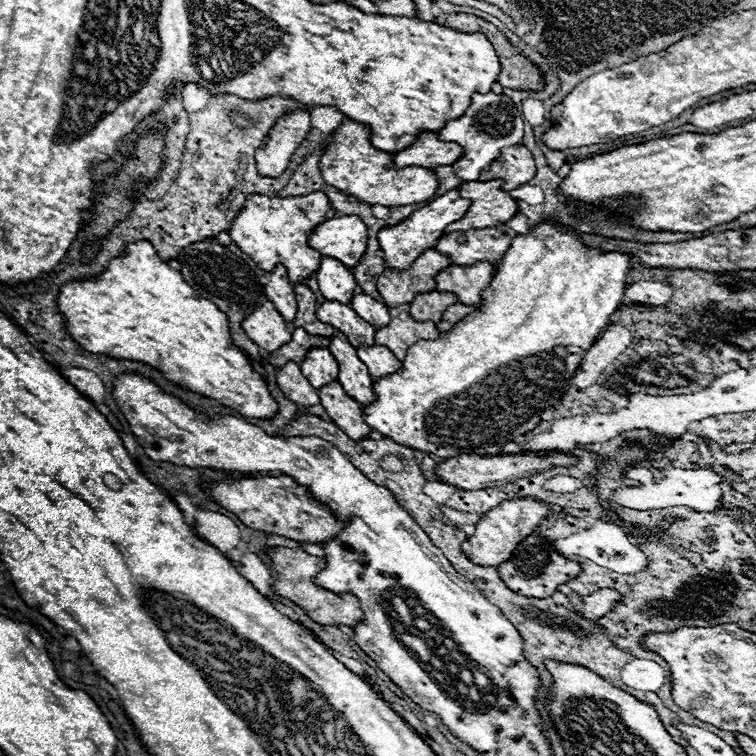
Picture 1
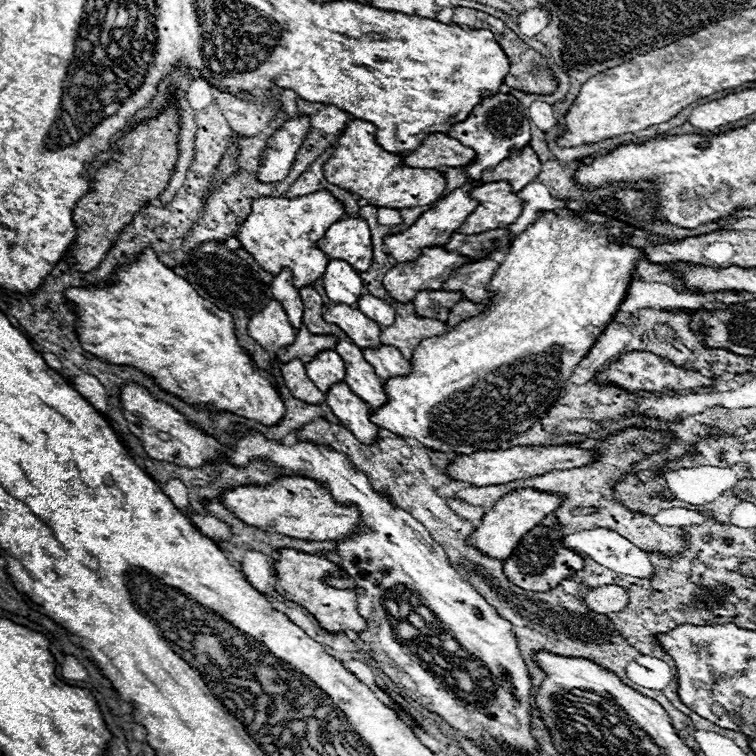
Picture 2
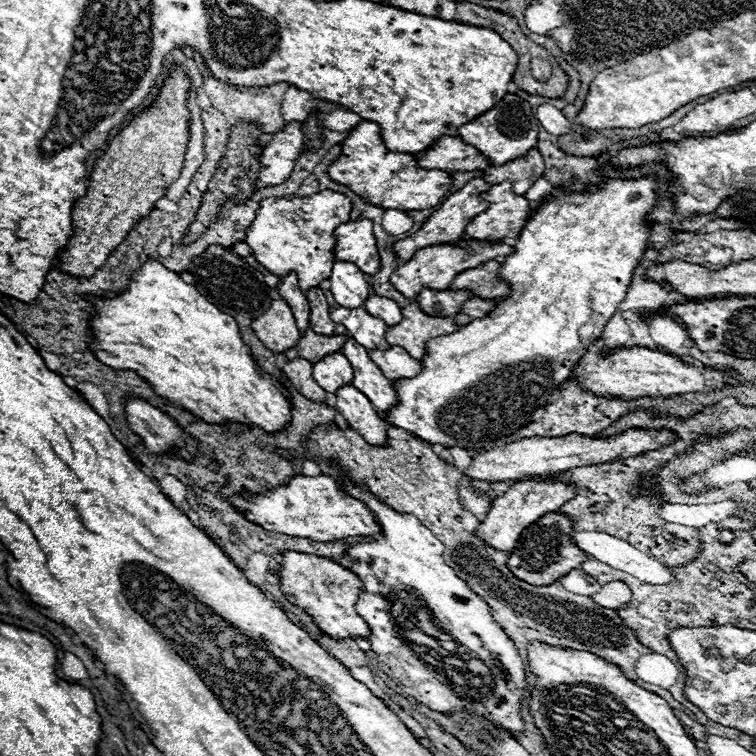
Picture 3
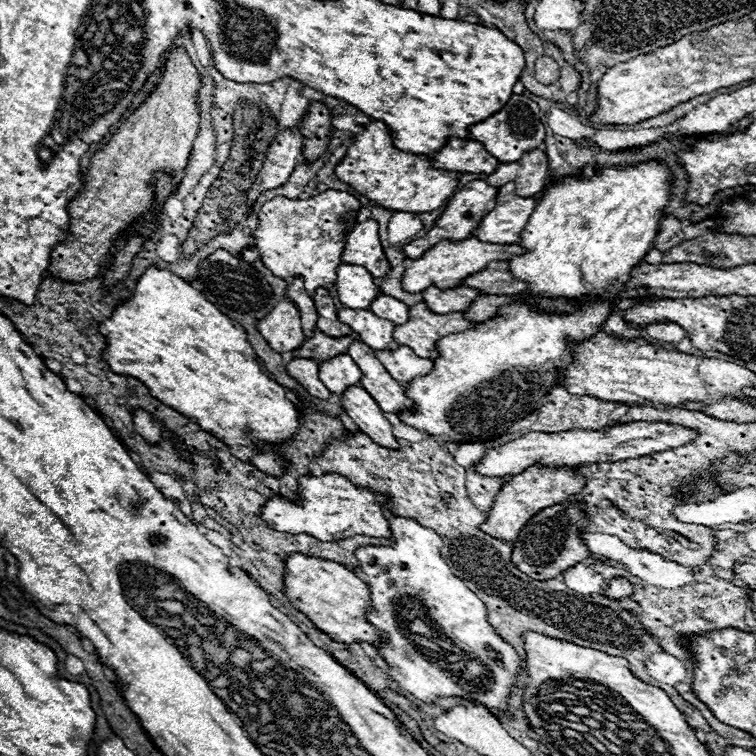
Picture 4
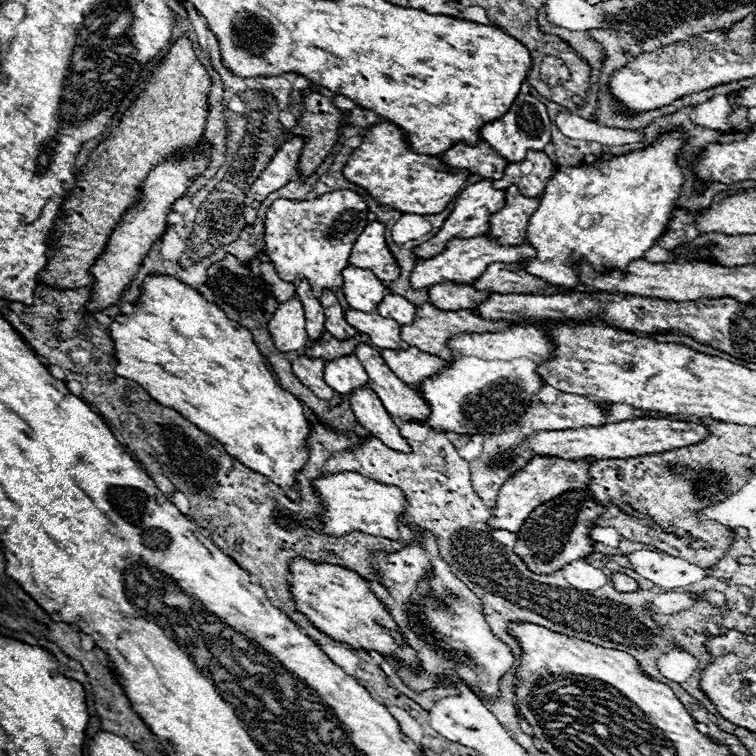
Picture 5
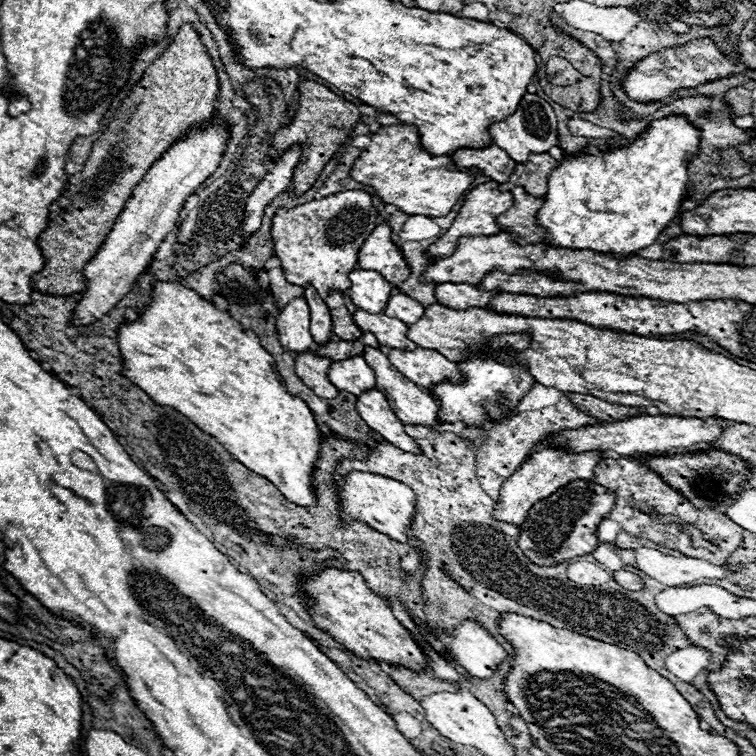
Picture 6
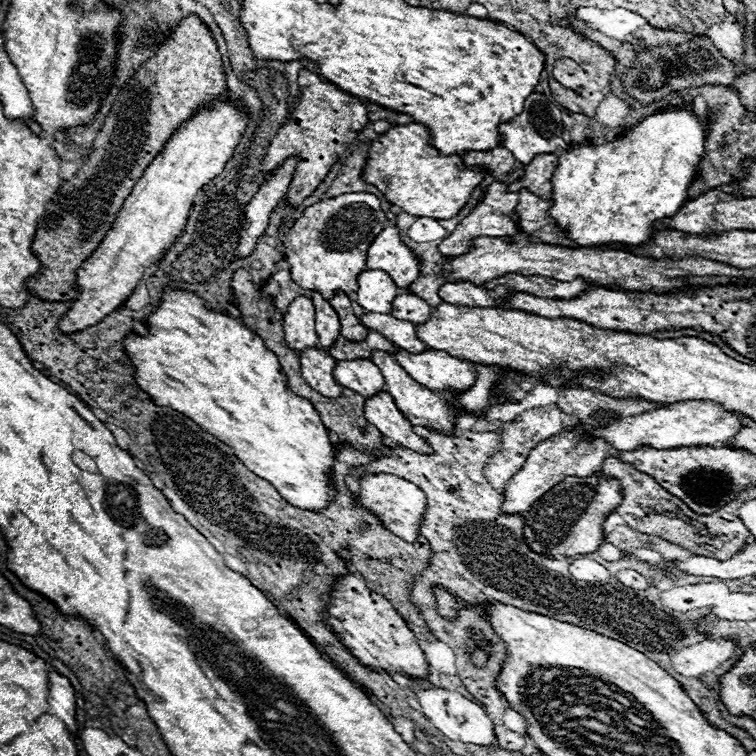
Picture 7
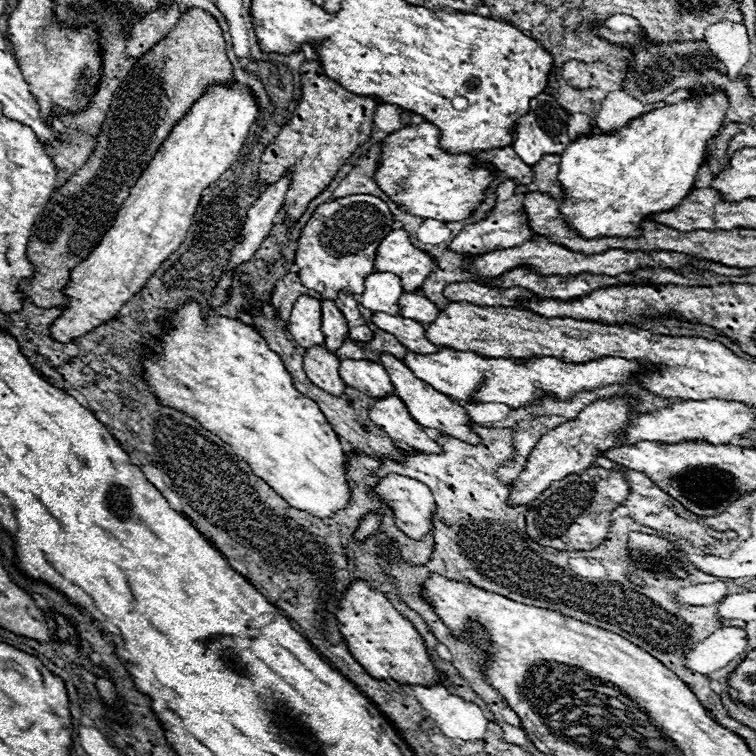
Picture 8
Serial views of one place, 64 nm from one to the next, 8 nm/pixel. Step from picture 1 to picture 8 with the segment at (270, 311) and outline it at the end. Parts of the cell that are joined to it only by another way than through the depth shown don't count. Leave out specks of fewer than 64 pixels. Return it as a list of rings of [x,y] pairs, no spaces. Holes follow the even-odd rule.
[[[306,294],[300,296],[294,302],[286,330],[302,348],[324,344],[324,334],[320,330],[320,300]]]

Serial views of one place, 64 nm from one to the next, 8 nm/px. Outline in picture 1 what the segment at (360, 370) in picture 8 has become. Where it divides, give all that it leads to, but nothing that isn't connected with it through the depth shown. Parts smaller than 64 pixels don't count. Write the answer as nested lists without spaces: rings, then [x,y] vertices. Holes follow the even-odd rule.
[[[308,350],[306,360],[300,364],[300,370],[314,388],[320,388],[336,380],[338,362],[328,350]]]

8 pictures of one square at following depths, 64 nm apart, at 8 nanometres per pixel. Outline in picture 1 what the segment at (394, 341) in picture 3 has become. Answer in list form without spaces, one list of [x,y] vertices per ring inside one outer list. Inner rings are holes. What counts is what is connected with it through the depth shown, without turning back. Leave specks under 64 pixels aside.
[[[408,304],[390,308],[390,314],[392,322],[384,328],[378,328],[374,338],[376,344],[392,350],[398,360],[406,356],[408,346],[416,344],[416,340],[436,340],[440,334],[434,322],[414,322]]]

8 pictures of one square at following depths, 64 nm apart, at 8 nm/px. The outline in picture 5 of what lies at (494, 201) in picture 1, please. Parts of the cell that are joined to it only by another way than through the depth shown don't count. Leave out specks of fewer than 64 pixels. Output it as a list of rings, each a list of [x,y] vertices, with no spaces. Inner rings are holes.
[[[512,184],[506,190],[506,204],[490,216],[490,228],[484,234],[500,244],[524,244],[530,216],[536,212],[540,198],[526,198]]]

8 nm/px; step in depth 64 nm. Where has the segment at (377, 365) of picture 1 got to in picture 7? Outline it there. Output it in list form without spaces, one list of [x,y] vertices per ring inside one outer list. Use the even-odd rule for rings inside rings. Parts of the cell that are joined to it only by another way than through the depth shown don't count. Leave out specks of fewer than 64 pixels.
[[[398,350],[392,358],[406,370],[408,376],[434,392],[462,392],[474,384],[474,362],[452,358],[440,350],[426,350],[424,354],[408,354],[406,350]]]

